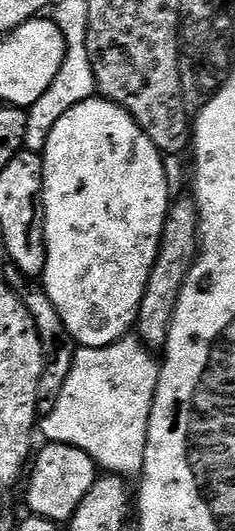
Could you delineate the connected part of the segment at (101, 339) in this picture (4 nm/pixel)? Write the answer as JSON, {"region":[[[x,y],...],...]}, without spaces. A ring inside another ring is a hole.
{"region":[[[92,98],[73,106],[73,110],[67,111],[53,126],[49,134],[49,142],[43,147],[43,229],[45,230],[45,242],[47,243],[47,261],[41,277],[42,291],[46,292],[49,302],[61,314],[61,322],[65,322],[65,330],[75,340],[76,345],[85,348],[104,348],[110,344],[116,344],[134,329],[135,319],[141,306],[141,294],[145,294],[145,282],[149,282],[149,270],[153,270],[157,250],[161,242],[161,230],[165,226],[167,210],[171,206],[173,193],[167,185],[167,168],[163,153],[149,142],[149,138],[137,126],[137,122],[121,106],[117,106],[111,100]]]}

